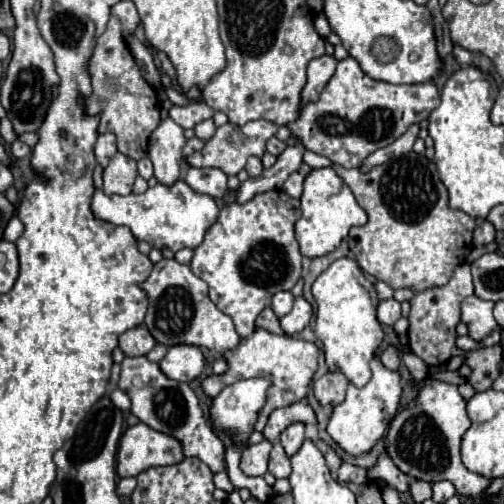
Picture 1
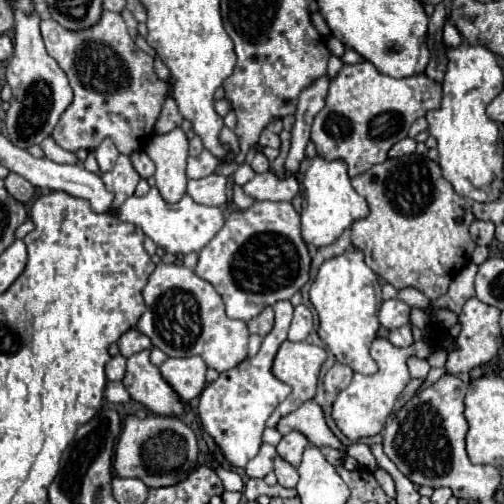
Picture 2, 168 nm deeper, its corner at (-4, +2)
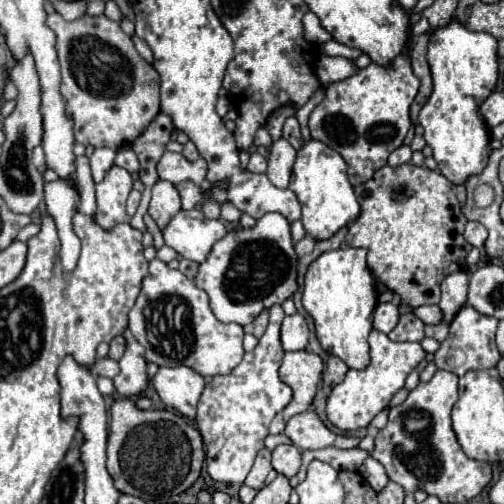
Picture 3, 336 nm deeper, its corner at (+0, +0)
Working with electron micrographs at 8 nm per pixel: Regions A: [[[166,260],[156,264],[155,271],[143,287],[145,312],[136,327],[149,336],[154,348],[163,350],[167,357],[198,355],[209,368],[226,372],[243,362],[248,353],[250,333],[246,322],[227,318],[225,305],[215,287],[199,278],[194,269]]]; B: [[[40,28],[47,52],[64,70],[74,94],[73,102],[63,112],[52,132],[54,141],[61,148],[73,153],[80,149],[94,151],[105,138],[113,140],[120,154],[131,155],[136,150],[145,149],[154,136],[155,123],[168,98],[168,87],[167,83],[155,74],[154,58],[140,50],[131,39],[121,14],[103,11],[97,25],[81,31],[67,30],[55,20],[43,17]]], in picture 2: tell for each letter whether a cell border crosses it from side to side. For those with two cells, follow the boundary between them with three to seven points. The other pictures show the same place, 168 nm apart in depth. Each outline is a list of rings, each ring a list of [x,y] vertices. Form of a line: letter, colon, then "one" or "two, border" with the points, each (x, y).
A: one
B: one

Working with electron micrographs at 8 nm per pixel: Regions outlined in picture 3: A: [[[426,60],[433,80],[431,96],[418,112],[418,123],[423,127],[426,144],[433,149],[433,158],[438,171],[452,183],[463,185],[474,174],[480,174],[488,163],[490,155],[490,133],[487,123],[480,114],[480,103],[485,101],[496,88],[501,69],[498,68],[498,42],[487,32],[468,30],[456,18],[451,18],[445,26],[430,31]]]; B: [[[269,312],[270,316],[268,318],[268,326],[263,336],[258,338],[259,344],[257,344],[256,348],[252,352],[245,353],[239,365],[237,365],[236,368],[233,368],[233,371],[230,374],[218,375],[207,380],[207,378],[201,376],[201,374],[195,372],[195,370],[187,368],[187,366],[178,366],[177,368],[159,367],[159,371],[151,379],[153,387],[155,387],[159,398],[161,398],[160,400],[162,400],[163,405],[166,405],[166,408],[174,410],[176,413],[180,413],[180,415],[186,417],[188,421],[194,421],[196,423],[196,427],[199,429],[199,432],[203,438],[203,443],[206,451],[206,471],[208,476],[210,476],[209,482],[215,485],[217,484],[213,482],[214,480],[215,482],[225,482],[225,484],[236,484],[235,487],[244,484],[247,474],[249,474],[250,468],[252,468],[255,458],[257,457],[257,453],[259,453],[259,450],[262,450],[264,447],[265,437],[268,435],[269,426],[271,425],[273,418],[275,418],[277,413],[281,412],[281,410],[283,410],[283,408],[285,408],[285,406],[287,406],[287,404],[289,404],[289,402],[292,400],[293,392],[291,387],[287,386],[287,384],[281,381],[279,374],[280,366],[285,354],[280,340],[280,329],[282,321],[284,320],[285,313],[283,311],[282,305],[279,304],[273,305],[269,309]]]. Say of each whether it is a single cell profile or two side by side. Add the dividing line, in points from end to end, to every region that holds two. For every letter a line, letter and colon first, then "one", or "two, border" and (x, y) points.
A: one
B: two, border (207, 380), (196, 403), (195, 421)

